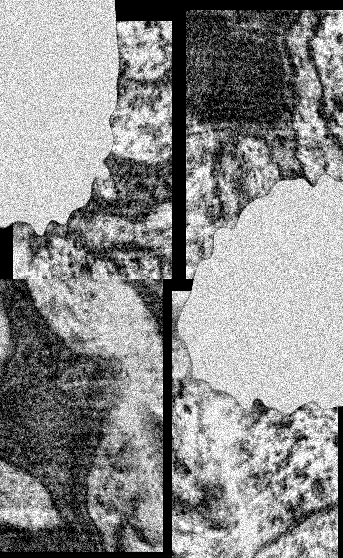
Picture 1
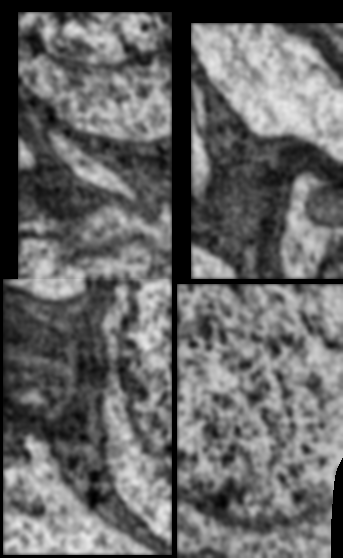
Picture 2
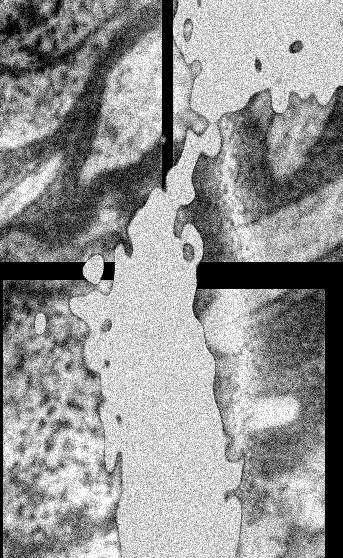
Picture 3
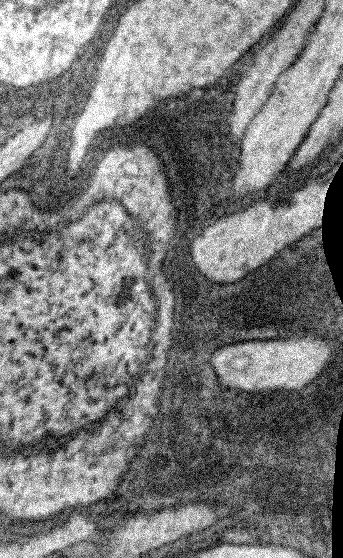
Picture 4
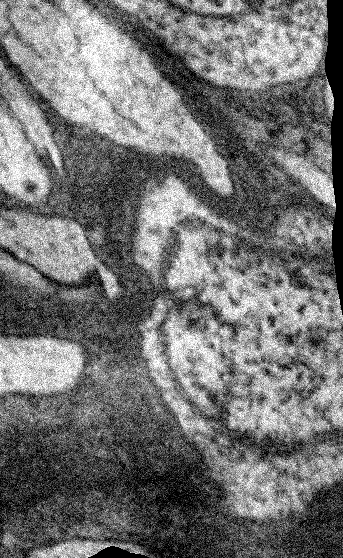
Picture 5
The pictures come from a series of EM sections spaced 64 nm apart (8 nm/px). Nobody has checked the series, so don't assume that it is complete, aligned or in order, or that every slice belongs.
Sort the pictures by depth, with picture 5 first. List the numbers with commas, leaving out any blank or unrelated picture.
5, 4, 3, 2, 1

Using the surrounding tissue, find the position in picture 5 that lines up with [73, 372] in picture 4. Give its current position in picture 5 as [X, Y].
[242, 390]

